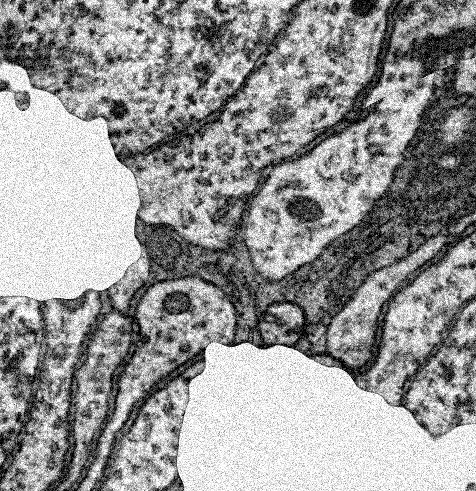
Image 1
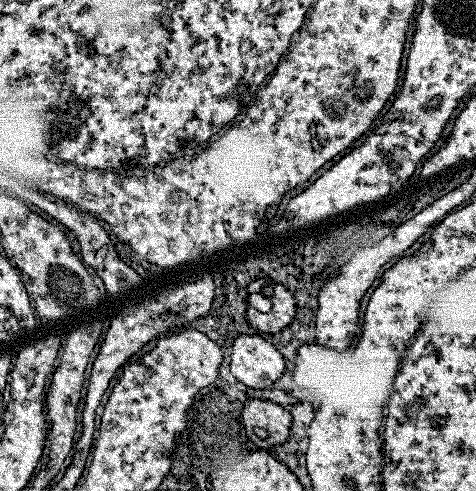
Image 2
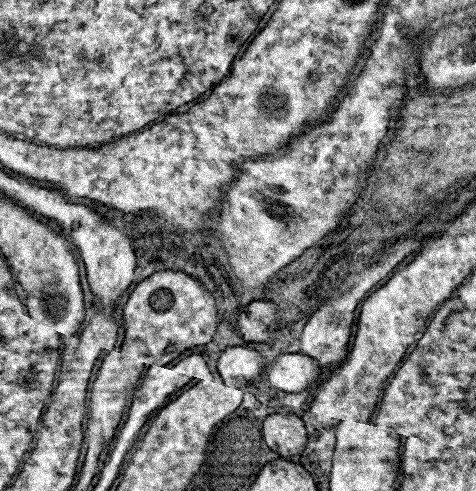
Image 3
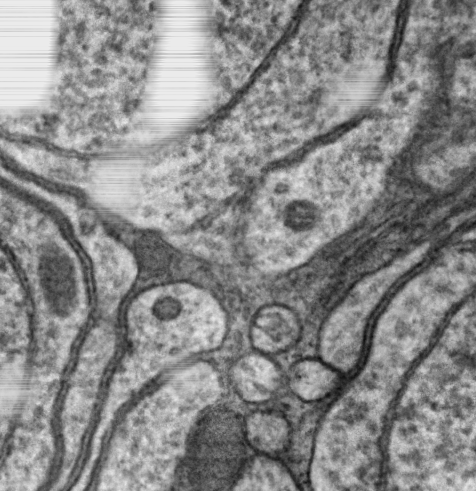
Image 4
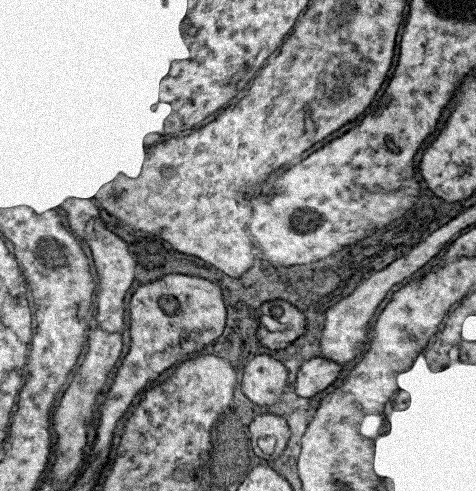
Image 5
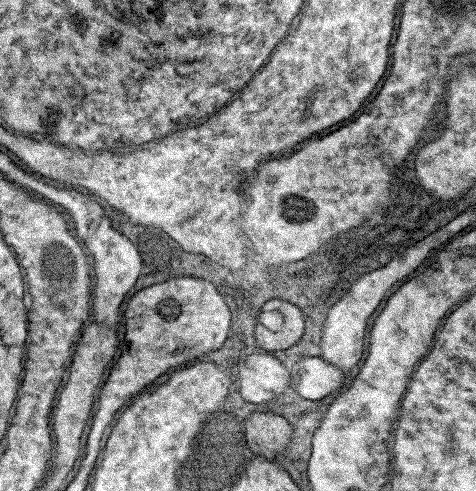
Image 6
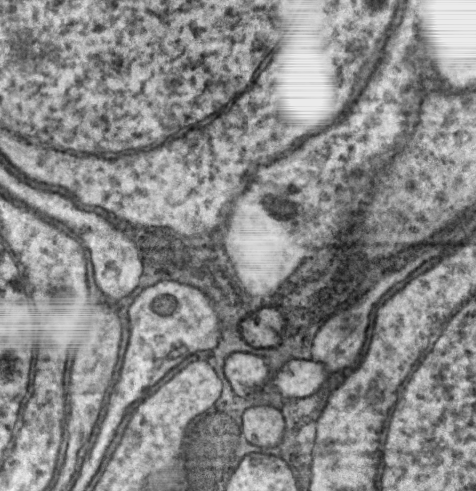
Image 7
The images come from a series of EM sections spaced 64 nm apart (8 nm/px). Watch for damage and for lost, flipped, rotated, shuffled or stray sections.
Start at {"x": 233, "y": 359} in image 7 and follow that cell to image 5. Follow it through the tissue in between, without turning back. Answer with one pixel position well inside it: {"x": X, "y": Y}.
{"x": 265, "y": 381}

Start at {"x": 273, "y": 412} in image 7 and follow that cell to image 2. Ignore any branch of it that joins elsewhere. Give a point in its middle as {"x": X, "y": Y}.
{"x": 274, "y": 419}

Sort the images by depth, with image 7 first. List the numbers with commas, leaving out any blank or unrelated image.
7, 3, 1, 4, 6, 2, 5

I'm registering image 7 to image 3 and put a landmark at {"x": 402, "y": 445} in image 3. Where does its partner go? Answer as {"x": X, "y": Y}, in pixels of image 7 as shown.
{"x": 383, "y": 438}

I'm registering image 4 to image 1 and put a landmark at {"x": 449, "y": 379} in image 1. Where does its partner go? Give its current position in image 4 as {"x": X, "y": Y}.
{"x": 439, "y": 383}

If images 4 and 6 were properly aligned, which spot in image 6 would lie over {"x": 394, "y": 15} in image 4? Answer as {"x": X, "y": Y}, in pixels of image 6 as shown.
{"x": 390, "y": 13}

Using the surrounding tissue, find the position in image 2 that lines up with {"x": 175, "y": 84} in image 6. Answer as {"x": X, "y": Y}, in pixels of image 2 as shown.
{"x": 183, "y": 96}

